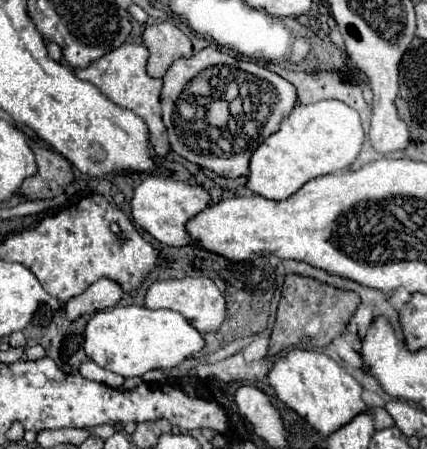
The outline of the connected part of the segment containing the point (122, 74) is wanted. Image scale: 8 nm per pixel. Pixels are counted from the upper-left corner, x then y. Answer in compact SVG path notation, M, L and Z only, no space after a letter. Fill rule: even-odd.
M123 43L121 47L113 49L111 53L103 55L101 59L93 61L89 67L85 69L77 69L77 77L85 79L89 83L93 83L95 87L99 87L99 91L109 97L115 105L131 109L133 113L137 113L151 131L151 143L155 149L159 149L159 155L163 157L167 153L167 131L165 125L161 121L161 105L159 105L159 93L161 93L161 79L153 79L145 73L145 65L147 65L147 49L143 45L129 45Z

